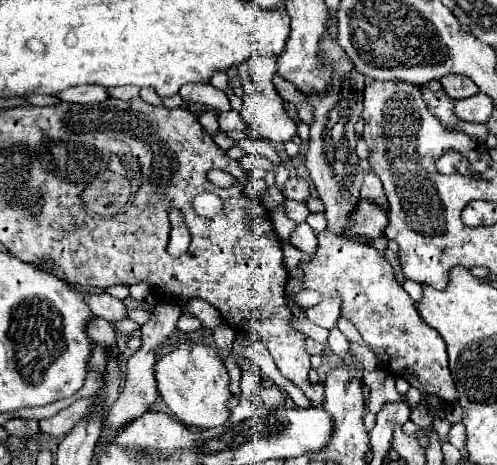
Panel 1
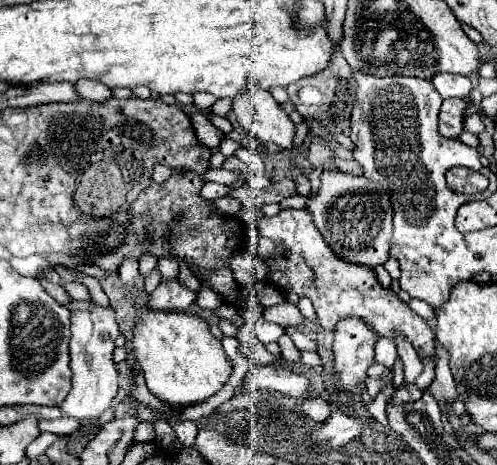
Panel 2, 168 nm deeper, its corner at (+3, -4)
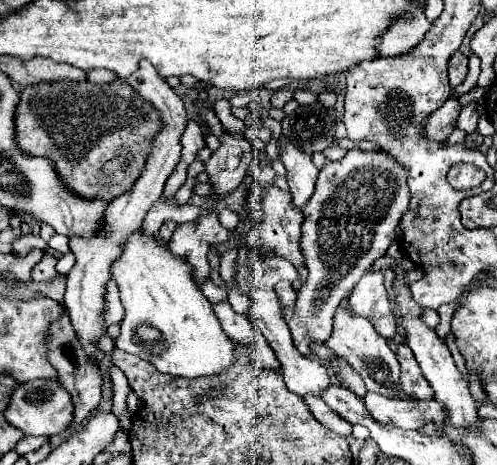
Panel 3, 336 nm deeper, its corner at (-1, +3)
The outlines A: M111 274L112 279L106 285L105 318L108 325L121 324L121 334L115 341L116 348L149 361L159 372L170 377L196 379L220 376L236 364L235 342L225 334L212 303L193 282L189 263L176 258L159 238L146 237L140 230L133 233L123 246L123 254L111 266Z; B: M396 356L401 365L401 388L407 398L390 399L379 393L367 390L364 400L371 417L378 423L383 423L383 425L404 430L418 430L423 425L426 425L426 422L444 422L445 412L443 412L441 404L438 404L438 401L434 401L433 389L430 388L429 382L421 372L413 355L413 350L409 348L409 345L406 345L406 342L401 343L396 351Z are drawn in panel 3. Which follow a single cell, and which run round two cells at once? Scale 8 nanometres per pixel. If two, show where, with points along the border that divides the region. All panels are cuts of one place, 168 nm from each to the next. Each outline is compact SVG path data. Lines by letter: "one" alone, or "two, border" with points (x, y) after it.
A: two, border (112, 278), (116, 283), (120, 303), (123, 307), (123, 317), (120, 322)
B: two, border (407, 397), (420, 399), (433, 400)

